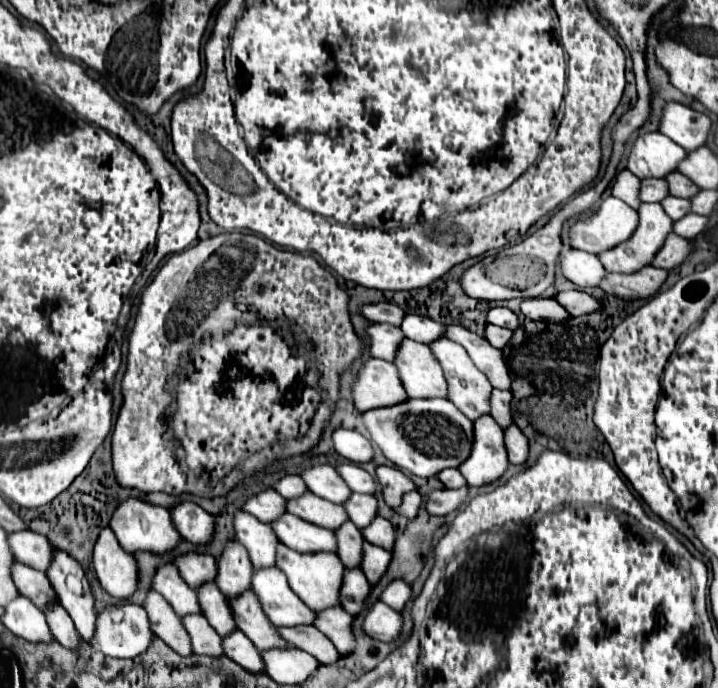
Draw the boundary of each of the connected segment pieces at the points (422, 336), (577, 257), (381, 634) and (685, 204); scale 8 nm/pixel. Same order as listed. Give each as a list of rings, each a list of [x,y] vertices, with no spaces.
[[[406,315],[400,323],[400,329],[408,339],[414,339],[418,343],[430,343],[430,341],[442,337],[442,331],[444,331],[442,323],[436,323],[428,317],[420,317],[420,315]]]
[[[574,249],[574,253],[568,257],[560,257],[558,265],[562,269],[562,275],[570,279],[574,285],[578,285],[580,289],[596,287],[606,273],[606,269],[602,267],[596,255],[578,249]]]
[[[374,601],[362,621],[362,631],[368,637],[384,643],[392,643],[400,635],[400,629],[402,629],[400,613],[382,601]]]
[[[668,195],[666,199],[662,199],[660,205],[662,205],[662,209],[666,211],[666,215],[672,221],[684,217],[690,211],[690,201],[688,199],[678,199],[678,197],[672,197],[672,195]]]

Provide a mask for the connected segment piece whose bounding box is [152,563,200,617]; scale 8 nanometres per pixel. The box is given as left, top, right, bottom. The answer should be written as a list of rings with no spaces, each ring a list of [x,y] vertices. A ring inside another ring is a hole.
[[[172,563],[160,565],[156,569],[152,577],[152,585],[154,585],[154,591],[158,591],[180,617],[200,611],[194,589],[184,583],[184,579],[180,577],[178,569]]]

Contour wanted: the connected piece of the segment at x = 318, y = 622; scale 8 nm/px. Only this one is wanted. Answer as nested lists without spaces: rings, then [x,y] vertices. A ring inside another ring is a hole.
[[[340,607],[316,611],[316,619],[314,619],[314,627],[334,643],[340,655],[348,655],[356,649],[356,639],[350,631],[350,623],[352,623],[352,615],[348,615]]]

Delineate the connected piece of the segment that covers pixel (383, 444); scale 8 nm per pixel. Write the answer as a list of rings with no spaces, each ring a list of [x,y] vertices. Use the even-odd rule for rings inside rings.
[[[410,397],[400,405],[364,411],[362,419],[384,457],[408,475],[434,477],[446,467],[458,467],[470,455],[472,421],[466,419],[448,399]]]

